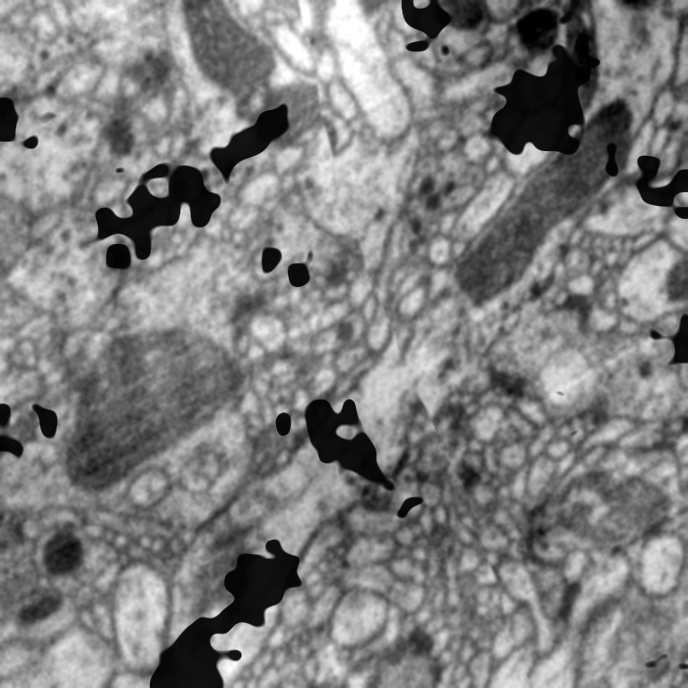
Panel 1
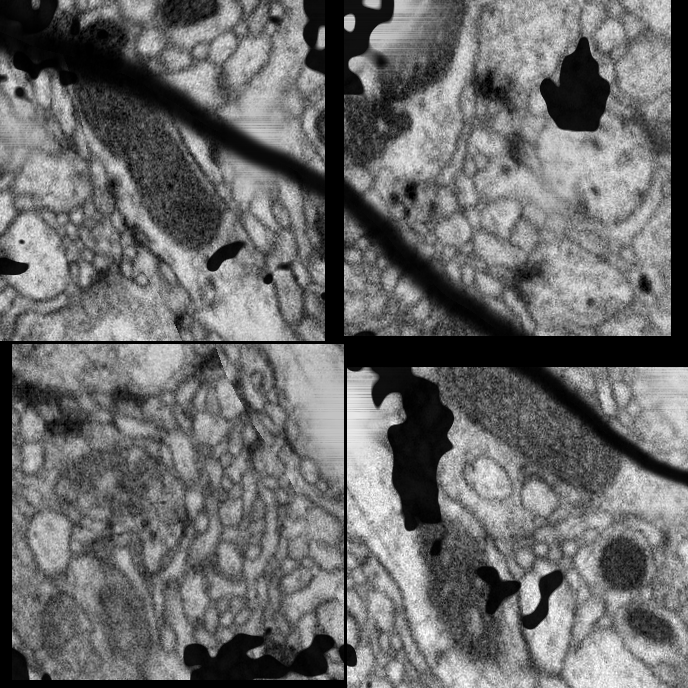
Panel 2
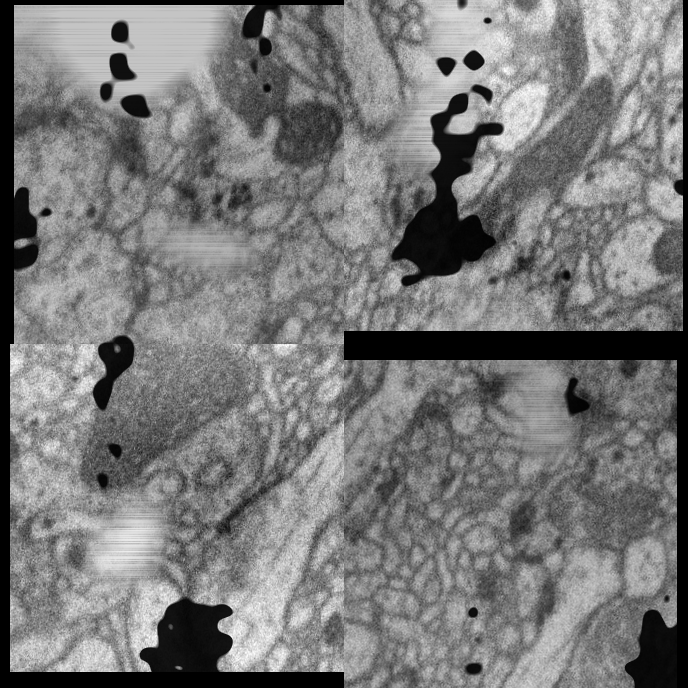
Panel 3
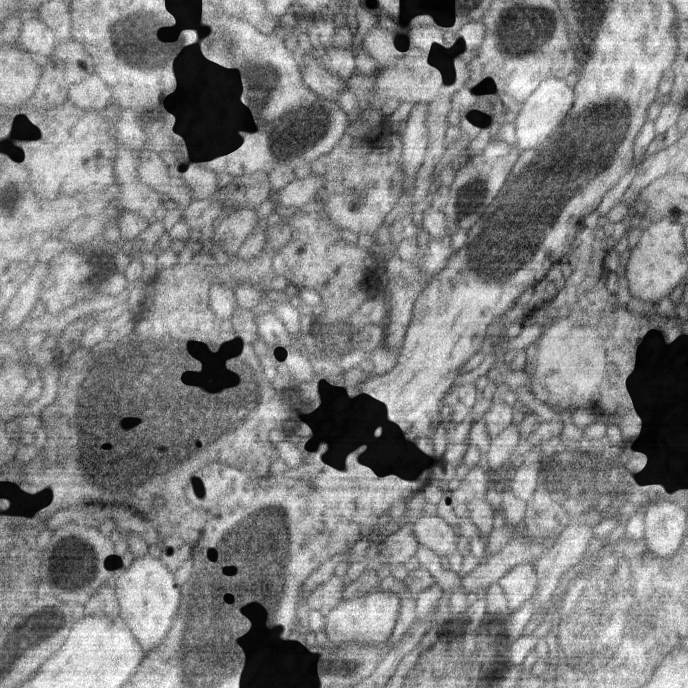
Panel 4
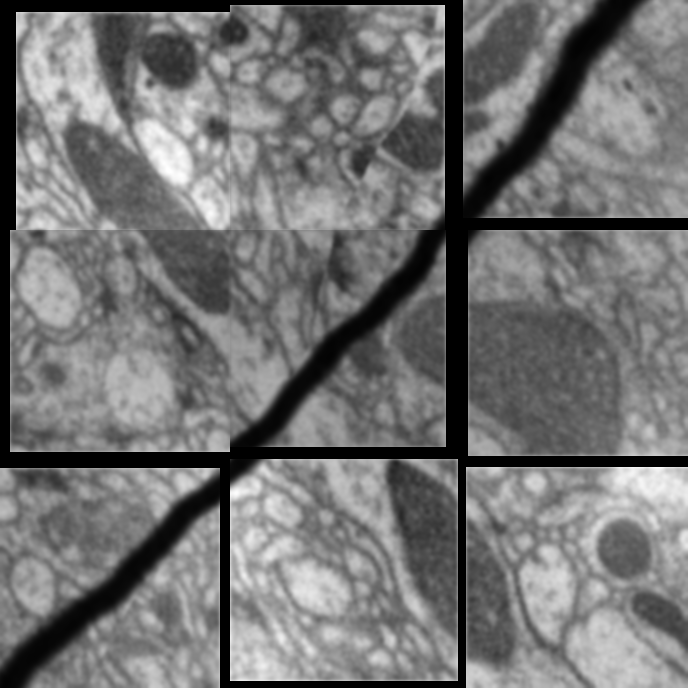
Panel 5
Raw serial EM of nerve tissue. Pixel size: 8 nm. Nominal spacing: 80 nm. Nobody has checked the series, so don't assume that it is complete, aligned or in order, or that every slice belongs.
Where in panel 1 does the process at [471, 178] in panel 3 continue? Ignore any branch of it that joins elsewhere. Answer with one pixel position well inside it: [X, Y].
[486, 206]

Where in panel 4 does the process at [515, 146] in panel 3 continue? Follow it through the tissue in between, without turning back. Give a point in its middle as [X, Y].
[543, 112]

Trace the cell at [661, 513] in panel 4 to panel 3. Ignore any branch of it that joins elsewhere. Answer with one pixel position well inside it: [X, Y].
[644, 558]

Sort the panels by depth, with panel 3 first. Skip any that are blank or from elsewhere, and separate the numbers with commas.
3, 1, 2, 5, 4

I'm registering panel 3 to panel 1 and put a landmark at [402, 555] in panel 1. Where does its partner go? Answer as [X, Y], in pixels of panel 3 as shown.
[395, 586]

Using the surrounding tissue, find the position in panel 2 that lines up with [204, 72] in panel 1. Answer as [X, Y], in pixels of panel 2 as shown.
[446, 80]

